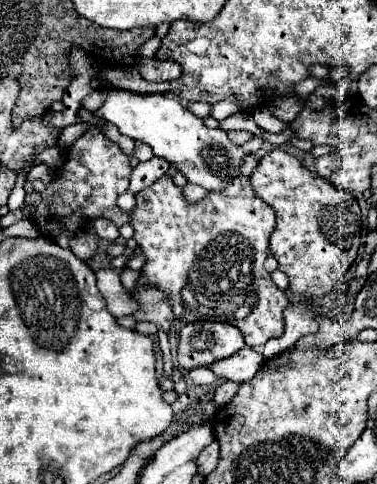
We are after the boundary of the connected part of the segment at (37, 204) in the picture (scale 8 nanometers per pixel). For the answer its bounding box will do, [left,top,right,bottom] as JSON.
[23,127,129,261]

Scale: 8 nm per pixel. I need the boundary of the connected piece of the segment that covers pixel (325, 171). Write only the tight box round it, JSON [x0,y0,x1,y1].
[315,155,339,179]

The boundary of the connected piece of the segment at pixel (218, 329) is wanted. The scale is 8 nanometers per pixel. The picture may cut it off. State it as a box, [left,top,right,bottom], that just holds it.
[177,321,243,369]

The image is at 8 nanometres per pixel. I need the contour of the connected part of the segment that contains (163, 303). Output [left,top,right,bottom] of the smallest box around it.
[133,287,175,331]

